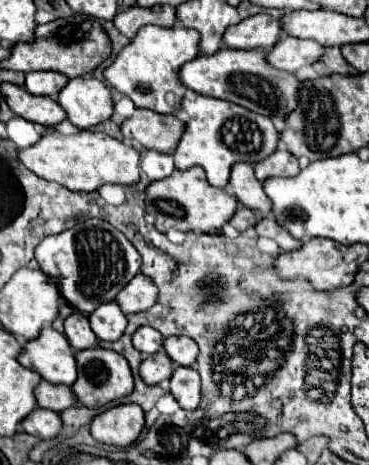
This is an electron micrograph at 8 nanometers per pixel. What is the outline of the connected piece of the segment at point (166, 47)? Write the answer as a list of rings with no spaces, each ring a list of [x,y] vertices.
[[[149,24],[145,28],[139,28],[135,38],[131,38],[129,44],[121,48],[113,64],[103,70],[103,76],[113,88],[129,96],[137,108],[149,108],[159,114],[171,114],[179,110],[179,102],[187,90],[179,82],[177,72],[181,64],[193,60],[199,54],[197,44],[199,44],[197,30],[187,30],[183,26],[161,28]]]

